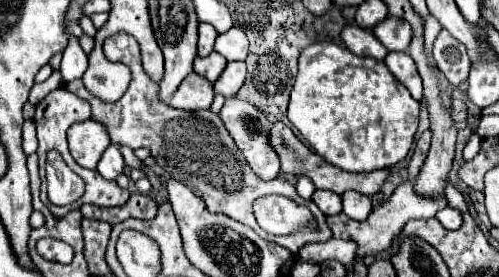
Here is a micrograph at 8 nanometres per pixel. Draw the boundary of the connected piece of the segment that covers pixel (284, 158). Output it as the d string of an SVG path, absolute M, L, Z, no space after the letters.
M276 121L272 125L272 129L270 129L270 147L274 147L274 151L276 151L278 159L280 159L280 175L284 175L284 177L296 177L296 179L298 177L308 177L316 185L316 189L330 189L330 191L334 191L338 195L342 195L348 189L354 189L354 191L364 193L364 195L374 195L380 189L380 185L386 179L386 175L388 175L388 171L374 171L374 173L348 173L348 171L342 171L342 169L326 163L320 155L312 153L292 133L292 129L286 127L280 121Z

